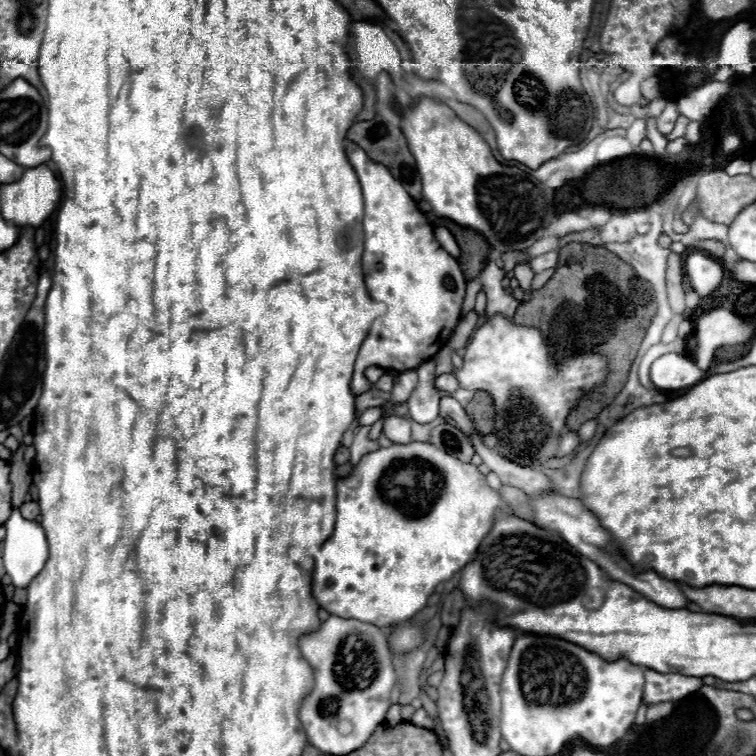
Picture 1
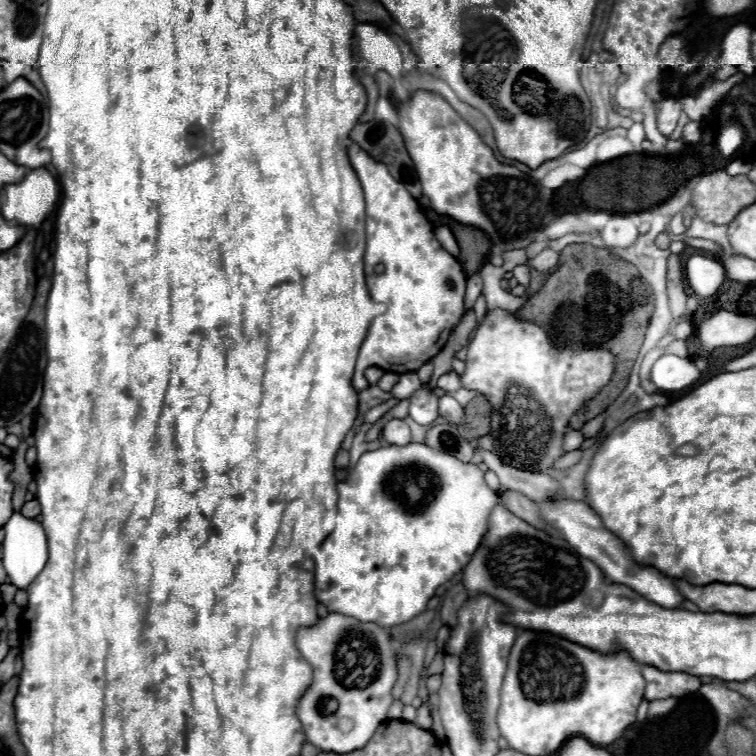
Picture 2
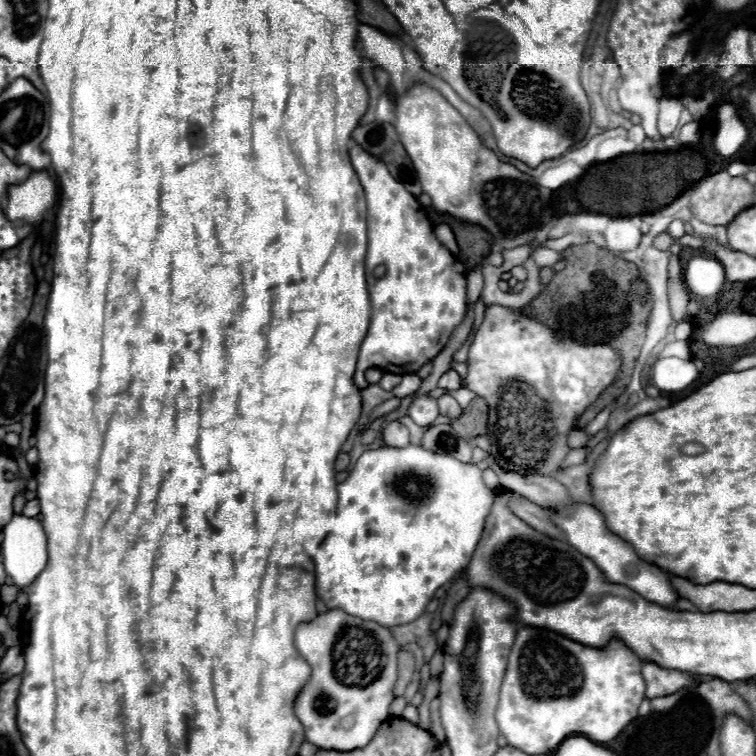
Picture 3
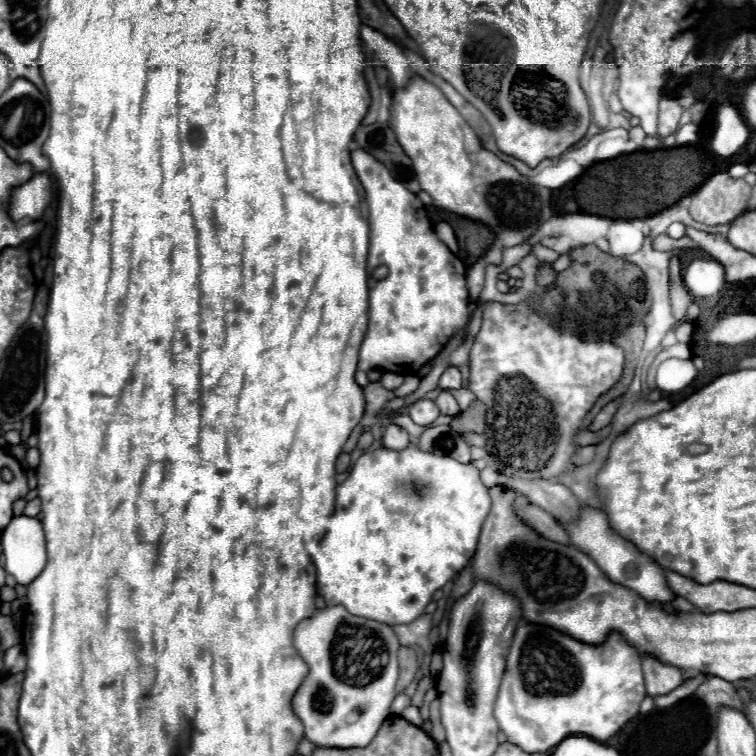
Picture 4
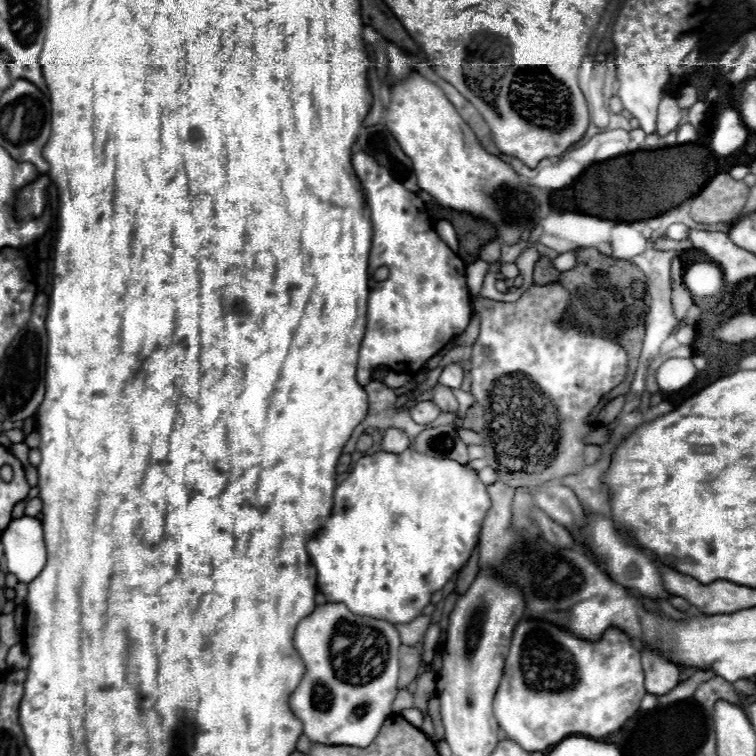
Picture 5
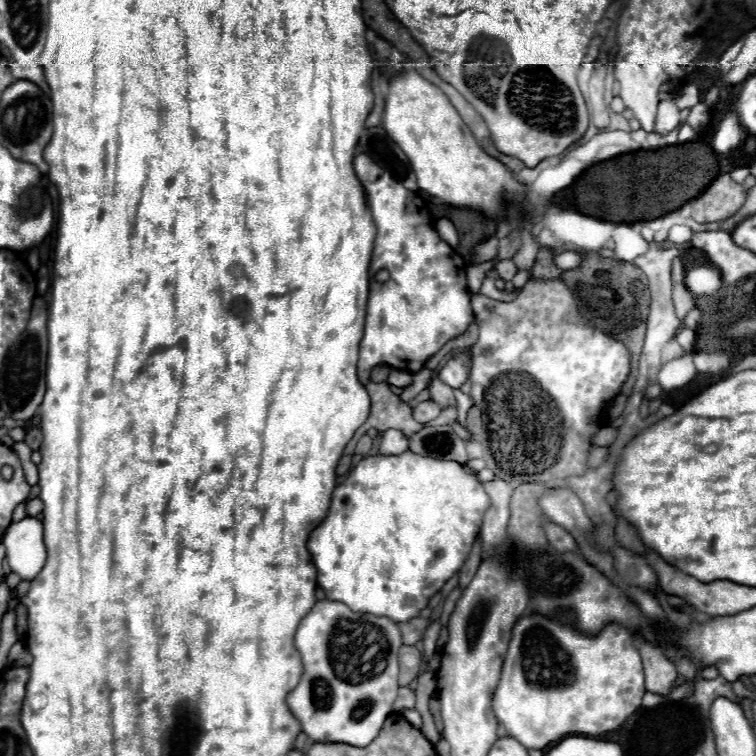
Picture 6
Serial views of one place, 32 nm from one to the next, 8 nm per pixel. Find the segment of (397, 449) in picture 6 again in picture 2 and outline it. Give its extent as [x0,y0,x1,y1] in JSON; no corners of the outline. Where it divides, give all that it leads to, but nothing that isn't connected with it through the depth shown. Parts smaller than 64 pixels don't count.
[382,418,410,446]

